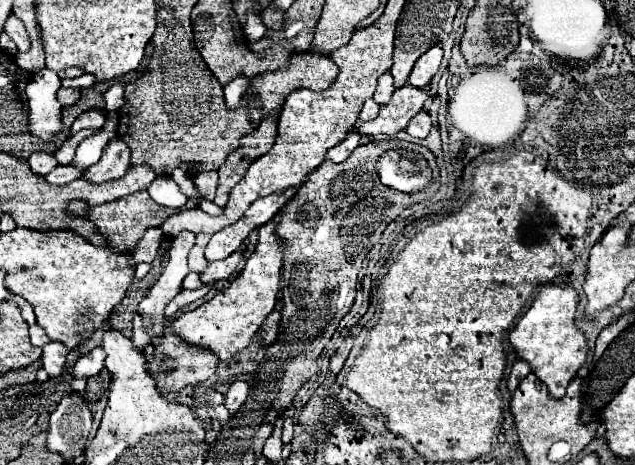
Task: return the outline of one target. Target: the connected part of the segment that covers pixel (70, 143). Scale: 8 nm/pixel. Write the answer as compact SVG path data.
M83 129L83 131L79 131L77 135L71 135L71 137L55 151L55 159L59 161L59 165L69 165L69 163L71 163L73 155L75 155L75 149L77 149L77 143L81 143L81 139L87 137L89 133L93 133L93 131L91 131L91 129Z

